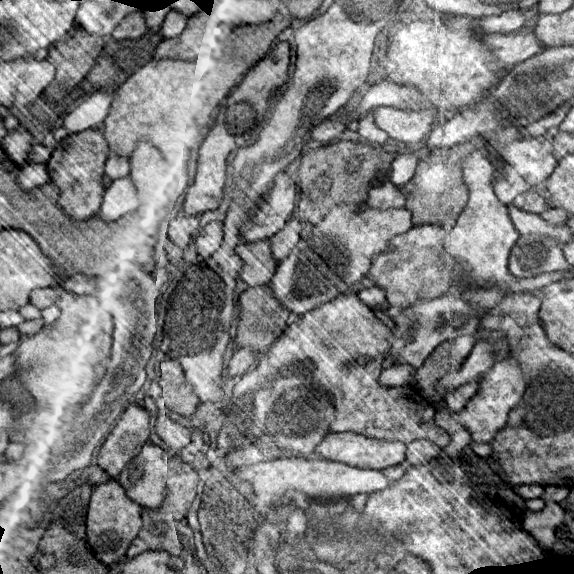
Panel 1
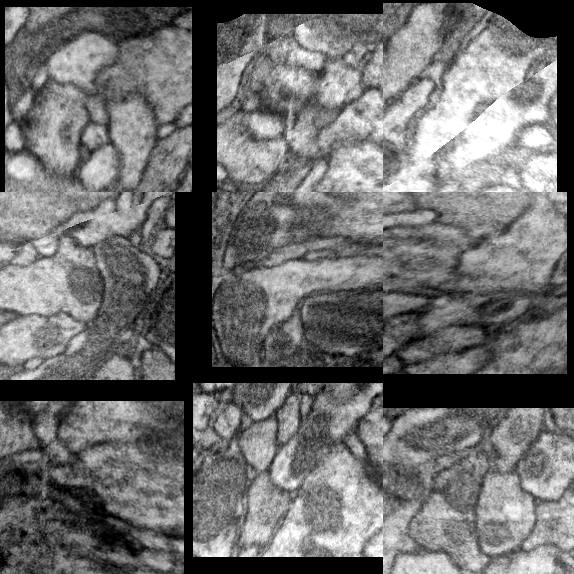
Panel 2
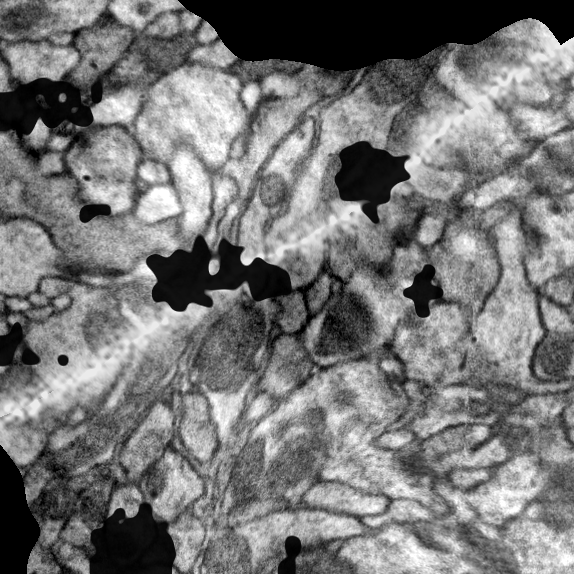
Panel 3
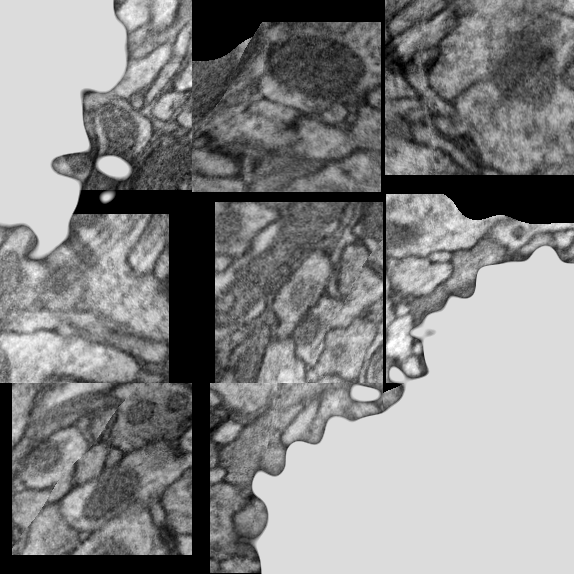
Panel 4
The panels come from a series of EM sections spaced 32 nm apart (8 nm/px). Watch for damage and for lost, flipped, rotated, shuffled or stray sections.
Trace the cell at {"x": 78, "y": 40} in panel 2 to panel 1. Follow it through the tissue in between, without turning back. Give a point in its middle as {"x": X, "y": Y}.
{"x": 88, "y": 115}

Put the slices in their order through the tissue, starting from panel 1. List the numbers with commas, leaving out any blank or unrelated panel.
1, 3, 4, 2

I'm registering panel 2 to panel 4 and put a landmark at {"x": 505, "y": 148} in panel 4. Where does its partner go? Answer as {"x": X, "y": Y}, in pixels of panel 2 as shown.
{"x": 139, "y": 504}

